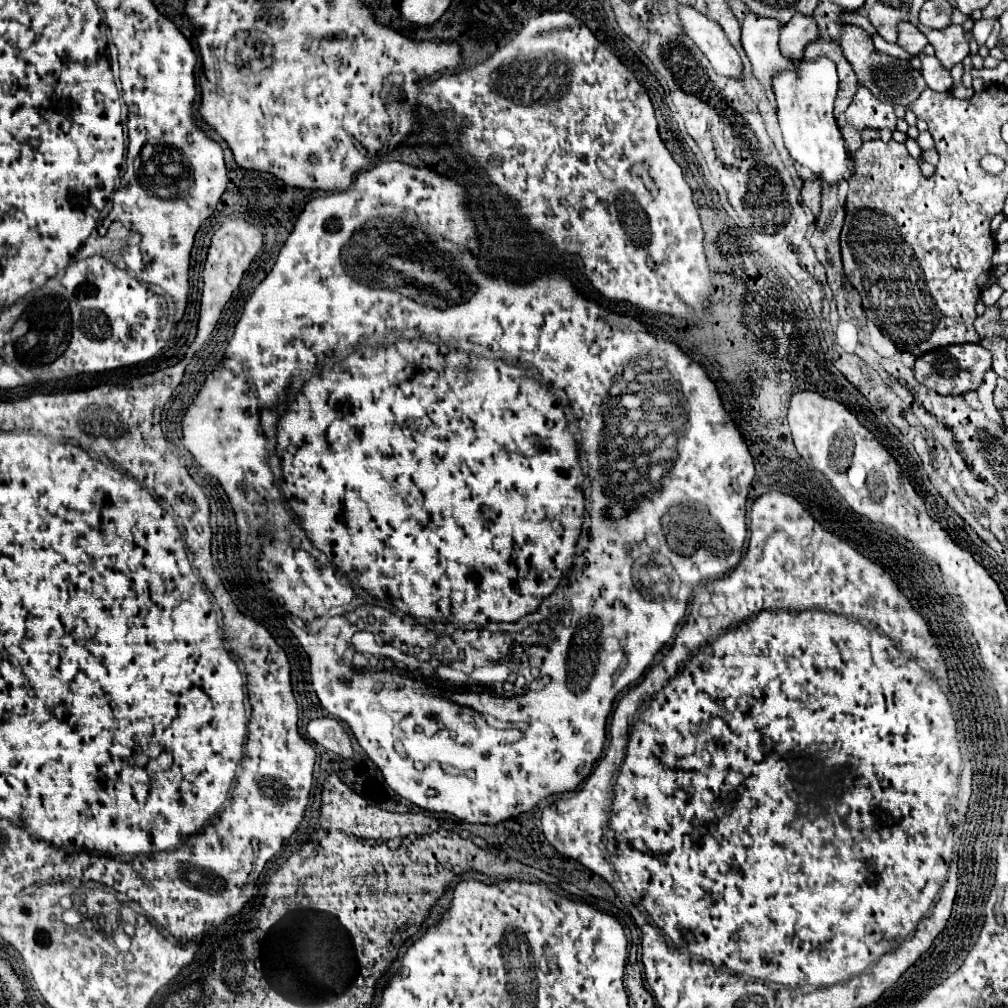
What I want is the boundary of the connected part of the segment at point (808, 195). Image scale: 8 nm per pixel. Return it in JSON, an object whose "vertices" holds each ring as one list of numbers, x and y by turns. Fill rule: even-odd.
{"vertices":[[806,178,802,188,802,202,812,210,814,216,820,214,820,196,822,196,822,184,816,178]]}

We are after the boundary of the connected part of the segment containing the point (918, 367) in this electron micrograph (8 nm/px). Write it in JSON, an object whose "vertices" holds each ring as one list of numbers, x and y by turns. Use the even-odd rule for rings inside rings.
{"vertices":[[952,344,948,348,934,348,934,352,926,352,916,358,914,376,920,384,936,390,938,394,964,394,976,390,982,384,984,372,992,366,992,356,980,344]]}

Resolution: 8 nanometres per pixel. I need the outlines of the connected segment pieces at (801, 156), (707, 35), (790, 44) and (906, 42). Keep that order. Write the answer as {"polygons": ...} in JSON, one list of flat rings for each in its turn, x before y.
{"polygons":[[[786,58,794,70,778,72,772,78,772,88,778,106,778,122,784,134,784,144,798,164,816,172,824,184,840,184,846,172,846,150,844,138,832,114,834,98,838,90,836,64,828,58,816,60,792,60]],[[680,6,678,14,686,28,686,34,704,52,712,68,722,76,742,80,742,60,734,46,728,42,724,30,690,6]],[[798,12,780,32,780,50,786,56,802,58,806,44,816,40,818,36,820,36,820,28,812,20,812,16,800,16]],[[900,22,900,38,898,38,898,46,902,46,906,52,910,54,918,54,922,52,922,48,928,44,926,36,910,22]]]}

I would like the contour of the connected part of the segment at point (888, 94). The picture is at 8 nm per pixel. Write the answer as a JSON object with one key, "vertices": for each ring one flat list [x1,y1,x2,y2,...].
{"vertices":[[846,26,844,36,840,40,840,46,842,46,846,60,856,70,860,84,864,88,868,88,882,102,888,102,888,104,894,104,894,106,898,106,898,104,910,106,922,94,922,90,926,88,920,70,914,70,908,64,908,60,898,60,898,58,892,58,888,54,878,52,872,44,872,36,866,30,862,30,860,26]]}

